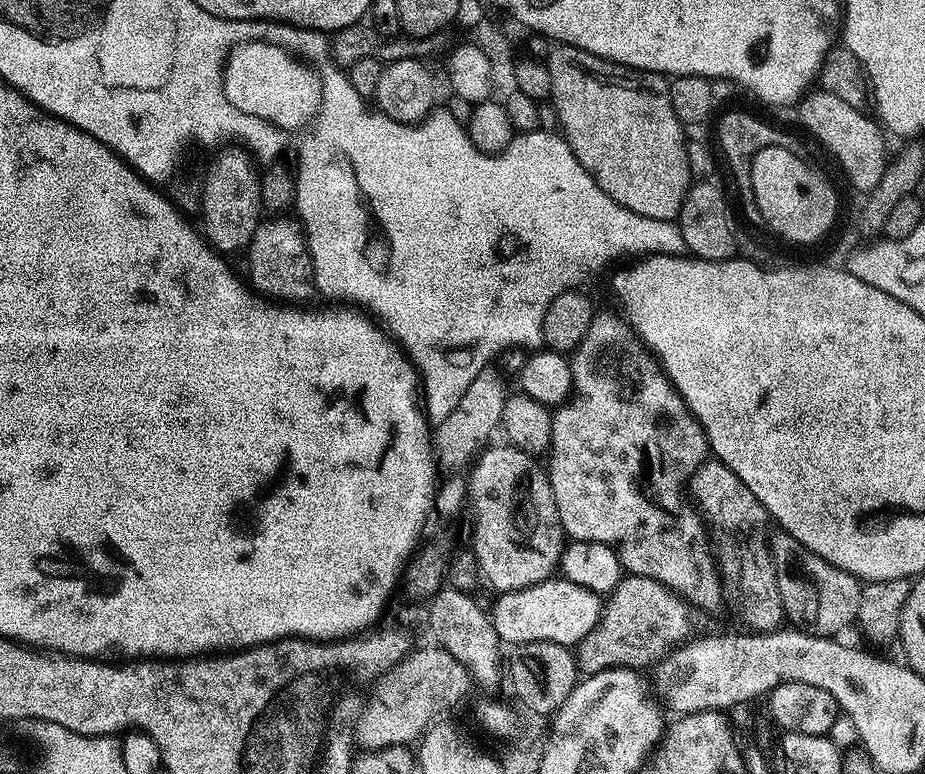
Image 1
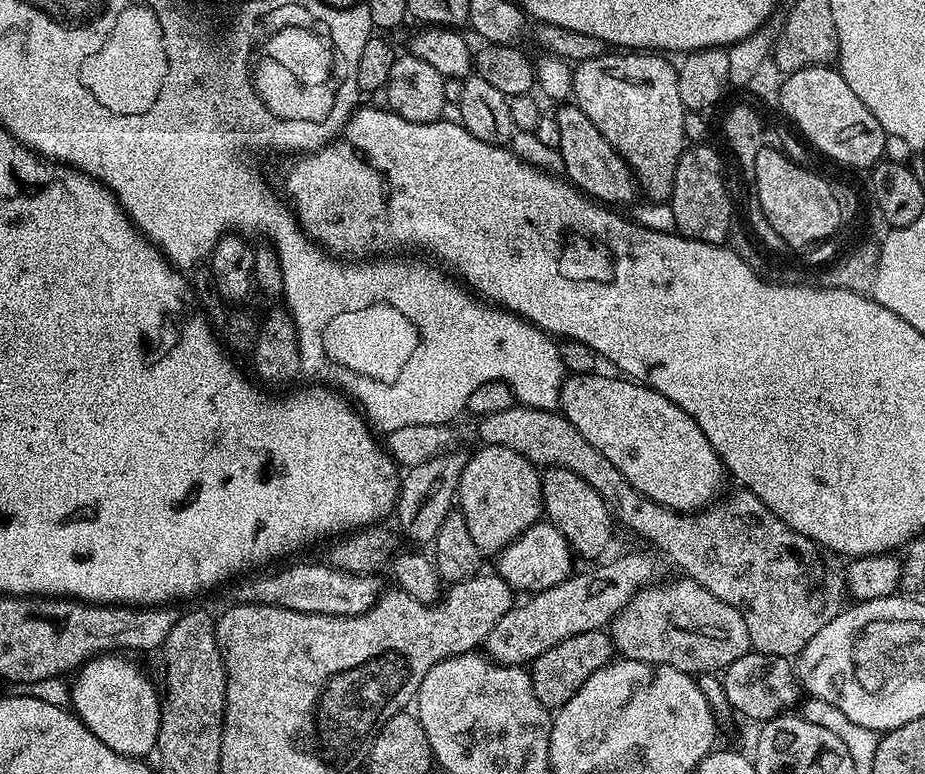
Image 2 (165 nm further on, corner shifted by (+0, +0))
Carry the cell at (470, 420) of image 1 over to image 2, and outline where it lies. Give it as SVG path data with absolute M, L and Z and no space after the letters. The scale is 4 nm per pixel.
M453 450L438 458L430 458L430 462L422 462L422 466L414 466L403 473L400 481L400 494L394 501L394 513L400 523L399 531L417 540L420 544L431 545L439 527L445 522L449 512L453 511L454 501L460 491L462 470L469 458L467 451Z

